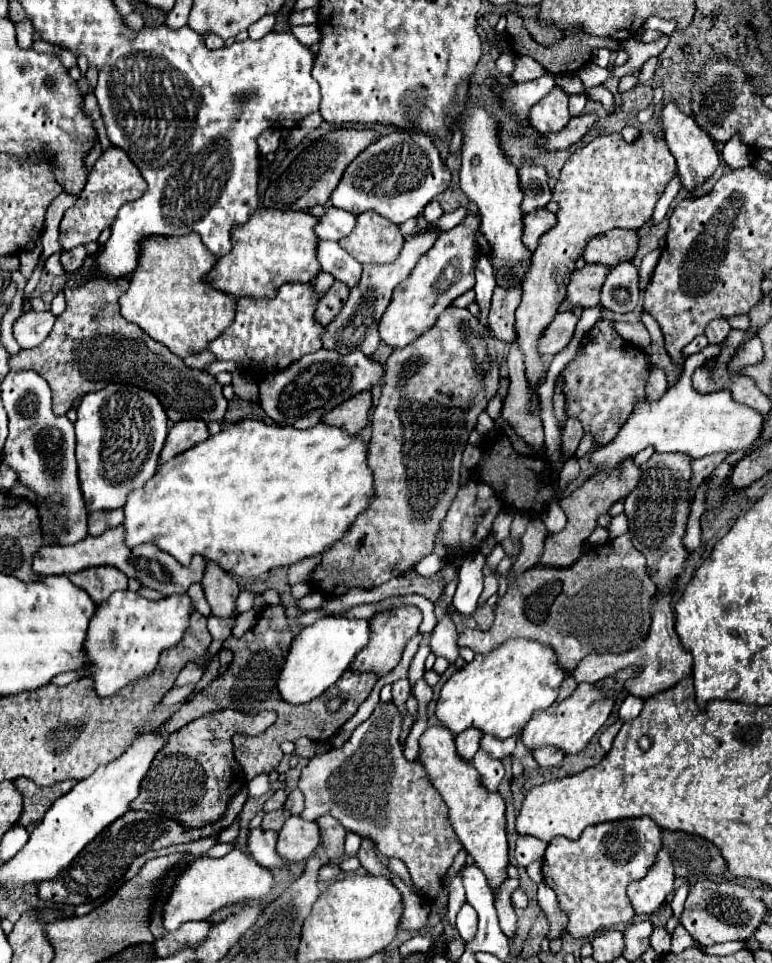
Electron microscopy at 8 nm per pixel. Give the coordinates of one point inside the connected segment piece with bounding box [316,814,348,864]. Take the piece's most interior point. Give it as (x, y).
(333, 833)

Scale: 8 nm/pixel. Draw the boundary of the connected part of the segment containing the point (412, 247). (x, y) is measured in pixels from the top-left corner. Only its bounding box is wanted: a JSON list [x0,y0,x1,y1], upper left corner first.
[324,230,438,356]

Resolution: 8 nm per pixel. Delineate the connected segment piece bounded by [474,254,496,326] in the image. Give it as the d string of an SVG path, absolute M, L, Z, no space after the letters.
M478 254L476 260L476 302L480 306L480 320L486 326L486 314L488 314L488 306L490 306L490 298L492 298L492 290L496 288L496 276L492 272L492 264L484 254Z

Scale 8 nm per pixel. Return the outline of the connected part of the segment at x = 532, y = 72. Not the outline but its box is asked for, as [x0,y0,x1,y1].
[510,56,546,82]

